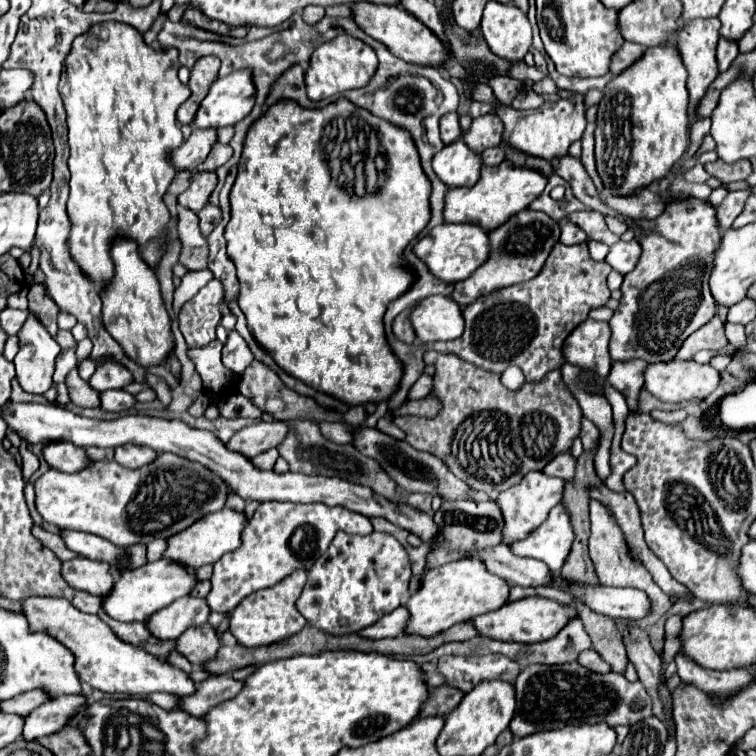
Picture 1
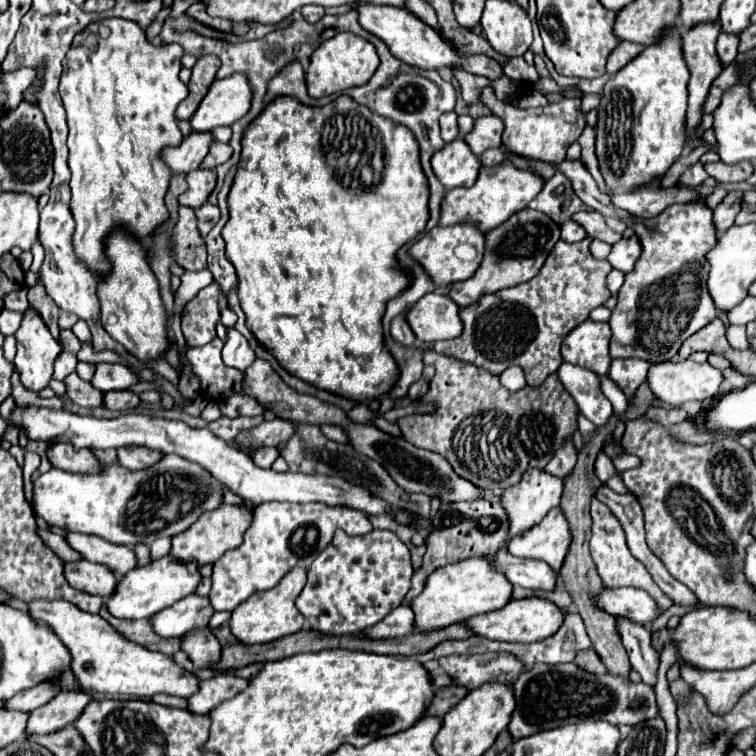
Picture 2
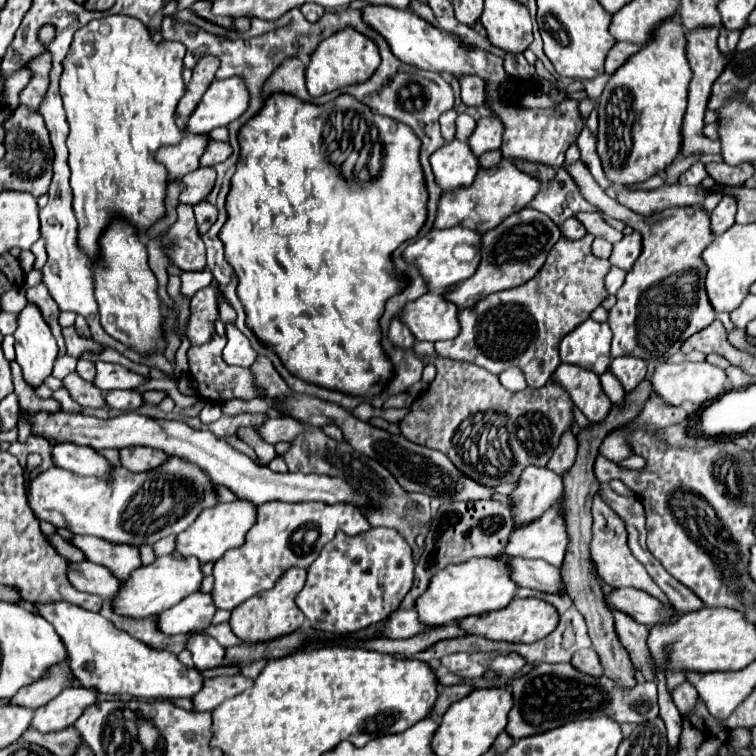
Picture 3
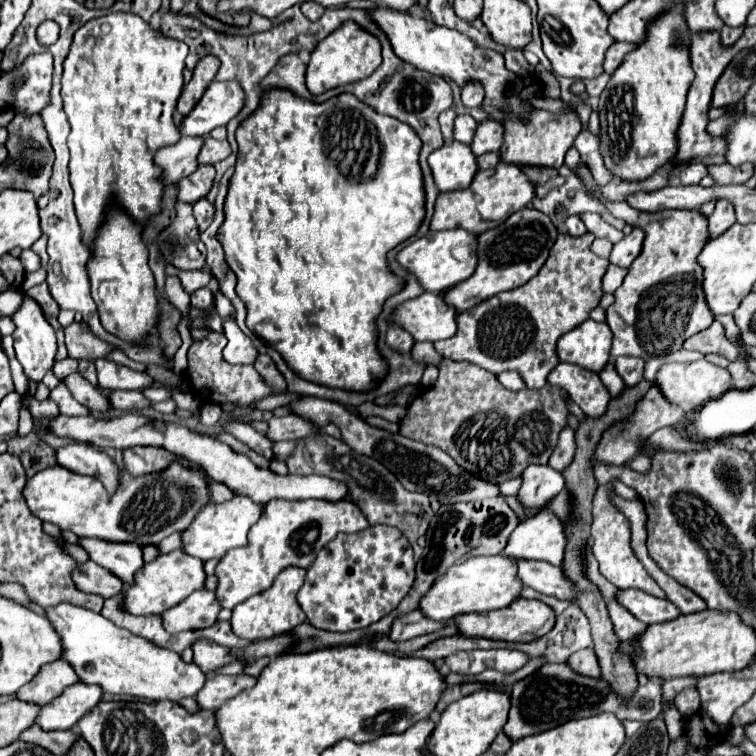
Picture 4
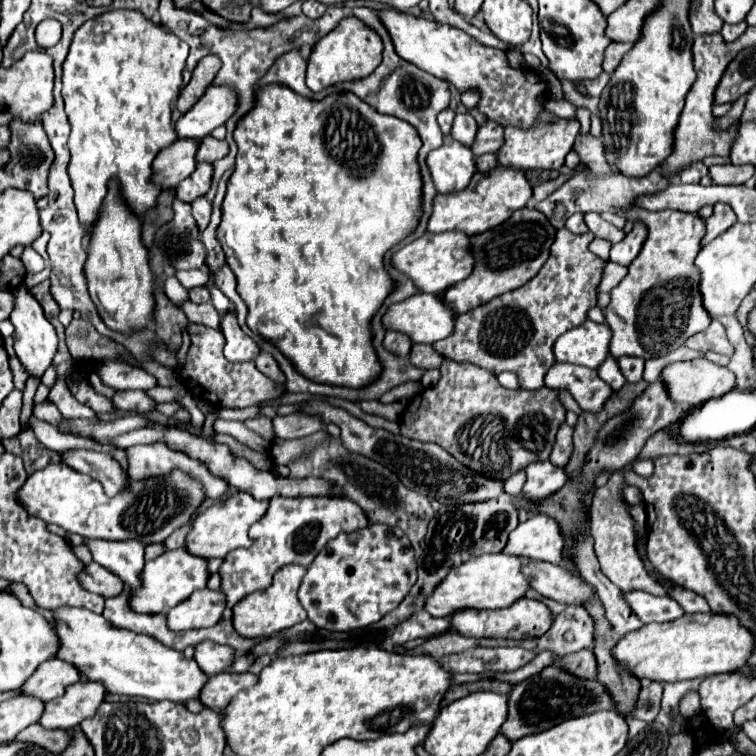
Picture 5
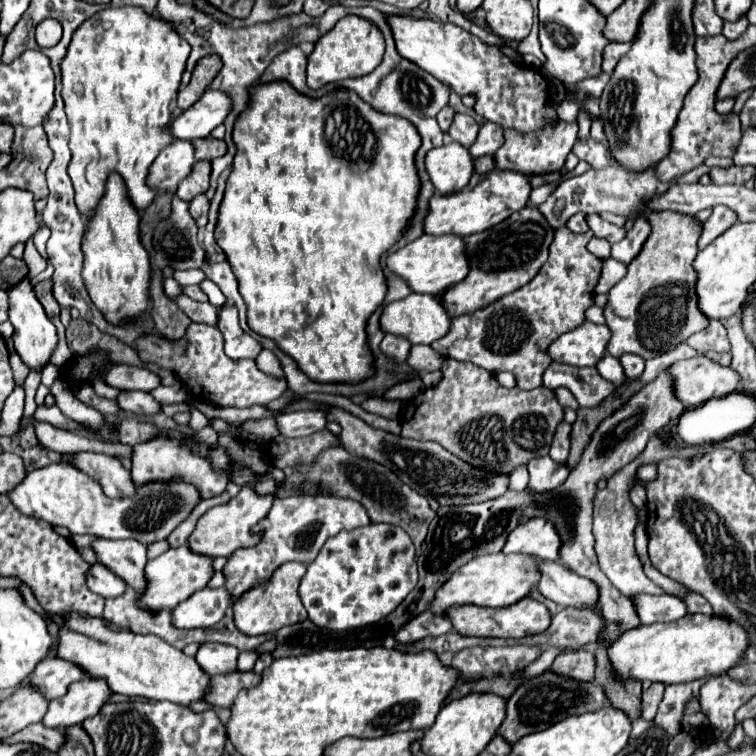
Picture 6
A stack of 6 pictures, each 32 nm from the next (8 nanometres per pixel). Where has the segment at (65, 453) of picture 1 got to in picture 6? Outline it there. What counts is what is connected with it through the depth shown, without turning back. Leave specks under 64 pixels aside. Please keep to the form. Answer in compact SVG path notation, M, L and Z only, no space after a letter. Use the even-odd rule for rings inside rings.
M76 452L70 464L92 476L98 484L102 484L104 494L108 498L132 496L134 492L134 482L128 476L128 470L114 456L96 452Z

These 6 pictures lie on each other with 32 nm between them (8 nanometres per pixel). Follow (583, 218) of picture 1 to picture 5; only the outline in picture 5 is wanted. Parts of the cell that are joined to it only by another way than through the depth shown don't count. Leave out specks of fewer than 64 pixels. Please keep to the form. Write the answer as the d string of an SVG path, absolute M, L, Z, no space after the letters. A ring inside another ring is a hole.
M584 214L584 222L588 226L588 230L596 236L596 238L604 238L604 240L610 240L612 244L614 242L620 242L624 238L624 232L618 230L616 226L604 222L598 214Z

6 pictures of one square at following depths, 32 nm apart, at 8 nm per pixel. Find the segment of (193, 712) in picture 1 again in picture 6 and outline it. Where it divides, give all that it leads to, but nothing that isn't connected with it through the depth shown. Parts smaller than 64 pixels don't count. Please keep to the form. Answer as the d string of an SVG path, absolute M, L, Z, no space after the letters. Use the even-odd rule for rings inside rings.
M230 672L210 678L208 692L204 694L204 702L214 708L230 708L236 694L244 688L252 688L260 682L260 676L254 672Z

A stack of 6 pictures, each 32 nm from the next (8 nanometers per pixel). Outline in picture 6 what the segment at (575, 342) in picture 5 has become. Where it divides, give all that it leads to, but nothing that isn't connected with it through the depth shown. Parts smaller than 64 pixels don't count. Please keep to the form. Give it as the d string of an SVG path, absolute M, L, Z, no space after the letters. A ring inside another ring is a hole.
M584 322L582 326L562 334L550 350L554 362L572 366L596 366L604 354L610 340L610 328L606 324Z

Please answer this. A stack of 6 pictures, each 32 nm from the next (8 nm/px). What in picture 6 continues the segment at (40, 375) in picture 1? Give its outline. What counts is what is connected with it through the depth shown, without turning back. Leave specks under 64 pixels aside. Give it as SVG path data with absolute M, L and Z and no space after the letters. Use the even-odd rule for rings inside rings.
M28 278L22 280L20 284L16 284L14 288L10 288L8 294L10 294L10 300L12 300L10 322L14 326L14 336L12 336L14 350L30 370L42 370L50 362L50 356L52 356L52 352L58 344L56 328L48 320L42 304L36 300L36 294L32 292L32 284L28 282Z

